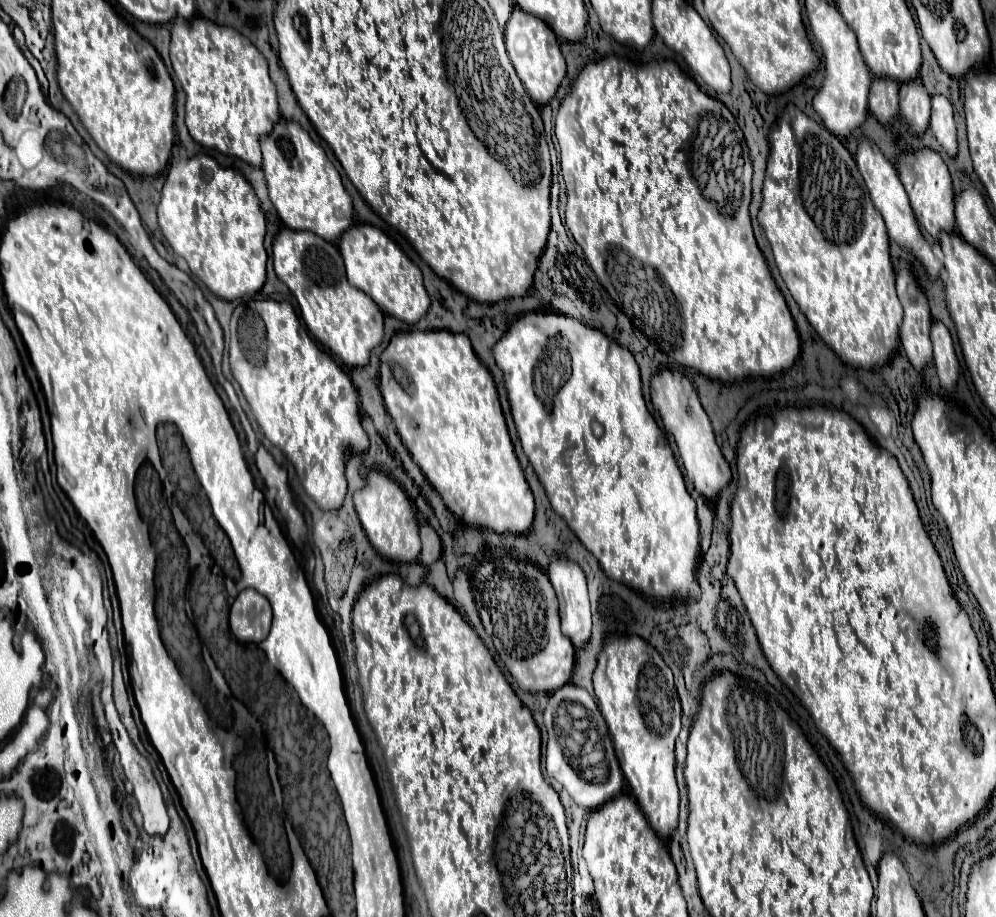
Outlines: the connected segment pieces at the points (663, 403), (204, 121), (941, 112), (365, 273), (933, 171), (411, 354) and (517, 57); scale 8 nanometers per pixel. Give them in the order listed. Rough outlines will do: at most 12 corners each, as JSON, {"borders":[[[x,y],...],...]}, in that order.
{"borders":[[[682,372],[652,376],[688,480],[714,500],[732,472]],[[176,18],[170,60],[202,146],[260,166],[280,120],[240,32]],[[932,96],[930,130],[950,158],[956,122],[946,96]],[[380,228],[340,240],[348,282],[416,324],[430,296],[420,268]],[[932,150],[900,156],[918,224],[954,230],[948,168]],[[396,334],[380,390],[458,520],[530,532],[534,498],[464,334]],[[518,6],[504,38],[516,74],[540,106],[566,76],[558,38]]]}

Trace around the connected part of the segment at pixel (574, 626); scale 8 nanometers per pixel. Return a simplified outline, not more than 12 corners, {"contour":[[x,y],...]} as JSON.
{"contour":[[556,558],[548,578],[560,628],[574,650],[590,642],[592,612],[582,568]]}

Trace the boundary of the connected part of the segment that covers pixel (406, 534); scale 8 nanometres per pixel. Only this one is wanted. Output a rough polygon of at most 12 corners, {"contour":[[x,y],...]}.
{"contour":[[362,468],[354,506],[384,558],[414,562],[420,538],[408,496]]}

